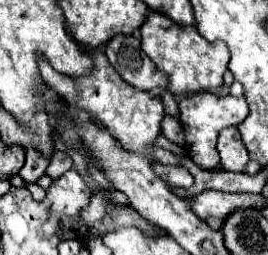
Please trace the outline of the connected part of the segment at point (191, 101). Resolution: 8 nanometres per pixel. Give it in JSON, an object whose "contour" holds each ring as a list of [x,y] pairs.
{"contour":[[[195,94],[189,98],[183,98],[179,102],[181,108],[181,116],[179,122],[185,130],[185,146],[187,146],[187,154],[191,156],[191,160],[201,169],[210,170],[219,164],[219,152],[215,148],[217,144],[217,134],[221,128],[227,126],[237,126],[241,120],[247,118],[247,100],[245,98],[235,98],[235,96],[217,96],[217,94]]]}

